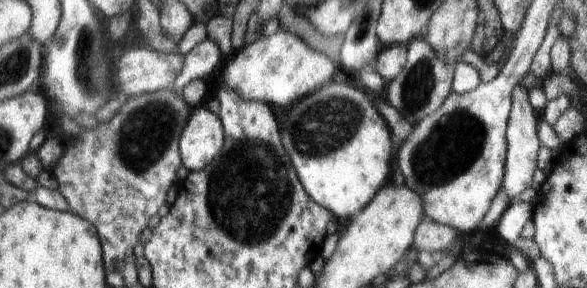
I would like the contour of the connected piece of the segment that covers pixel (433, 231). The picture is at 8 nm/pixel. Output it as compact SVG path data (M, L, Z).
M423 215L420 224L414 234L413 249L422 252L438 252L446 250L454 240L457 240L456 229L434 222L431 218Z

